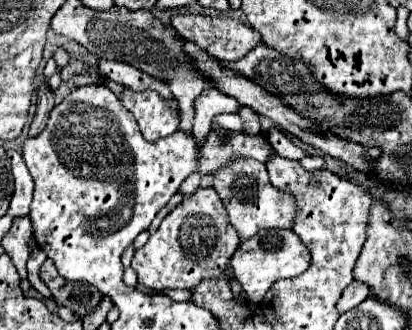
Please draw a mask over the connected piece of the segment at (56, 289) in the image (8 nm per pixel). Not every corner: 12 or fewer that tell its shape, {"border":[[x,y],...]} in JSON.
{"border":[[48,259],[40,279],[56,305],[92,311],[102,299],[94,285],[66,281]]}

